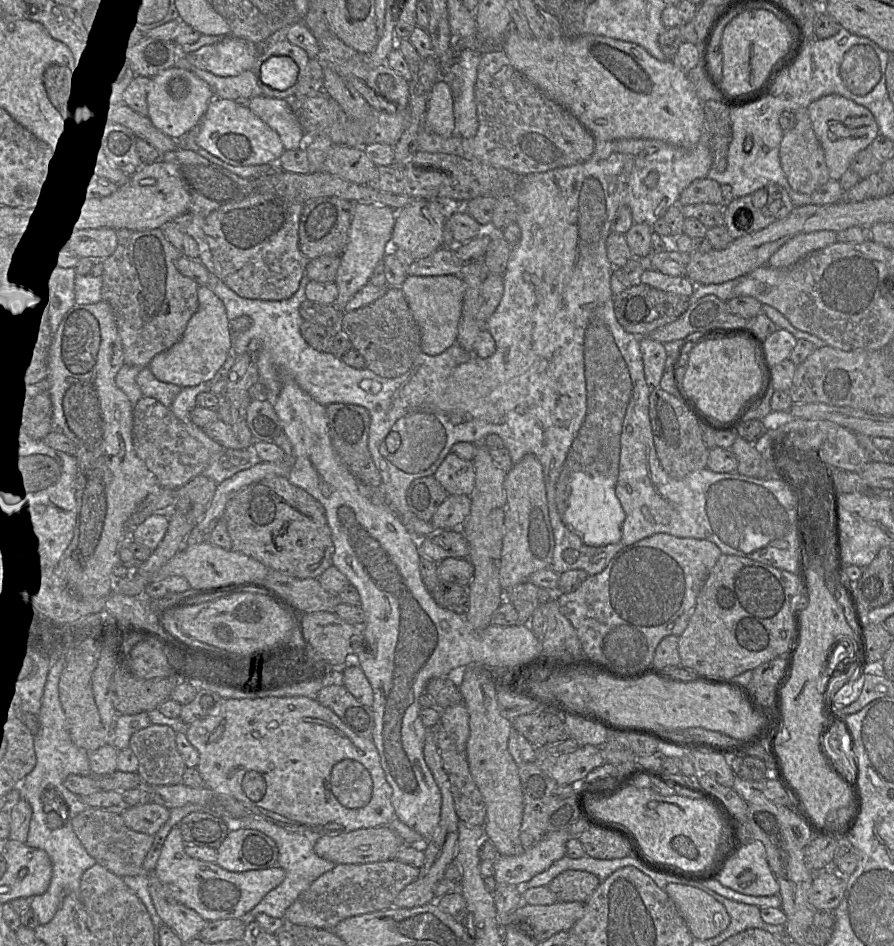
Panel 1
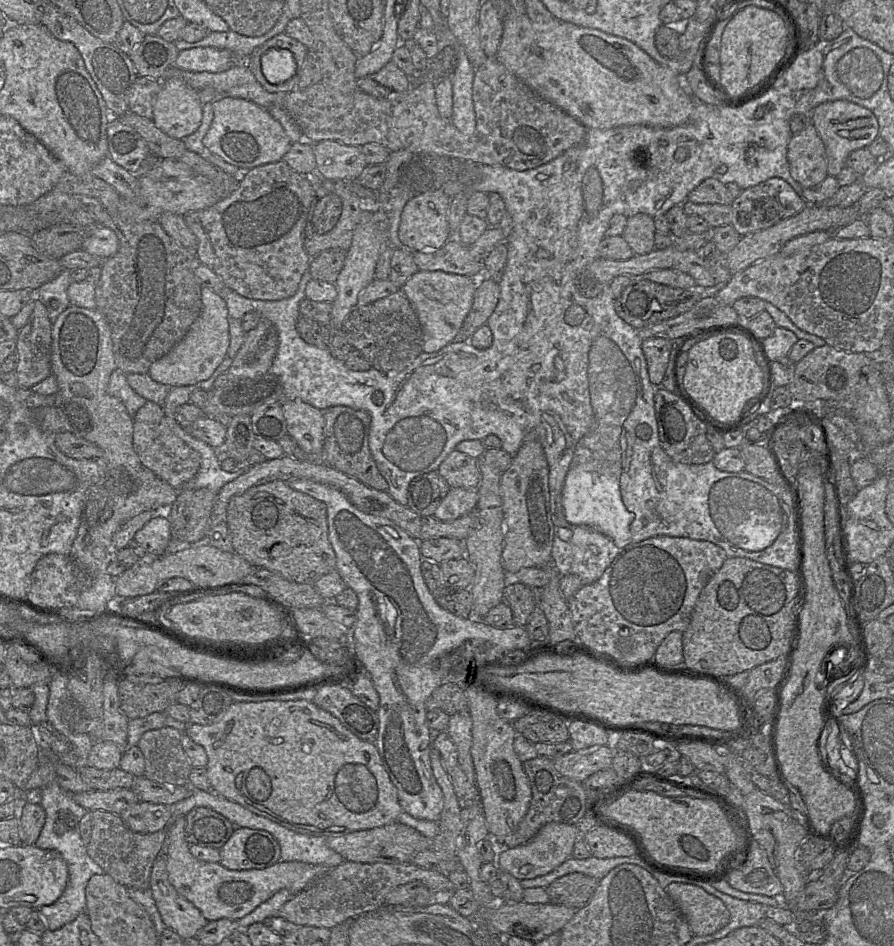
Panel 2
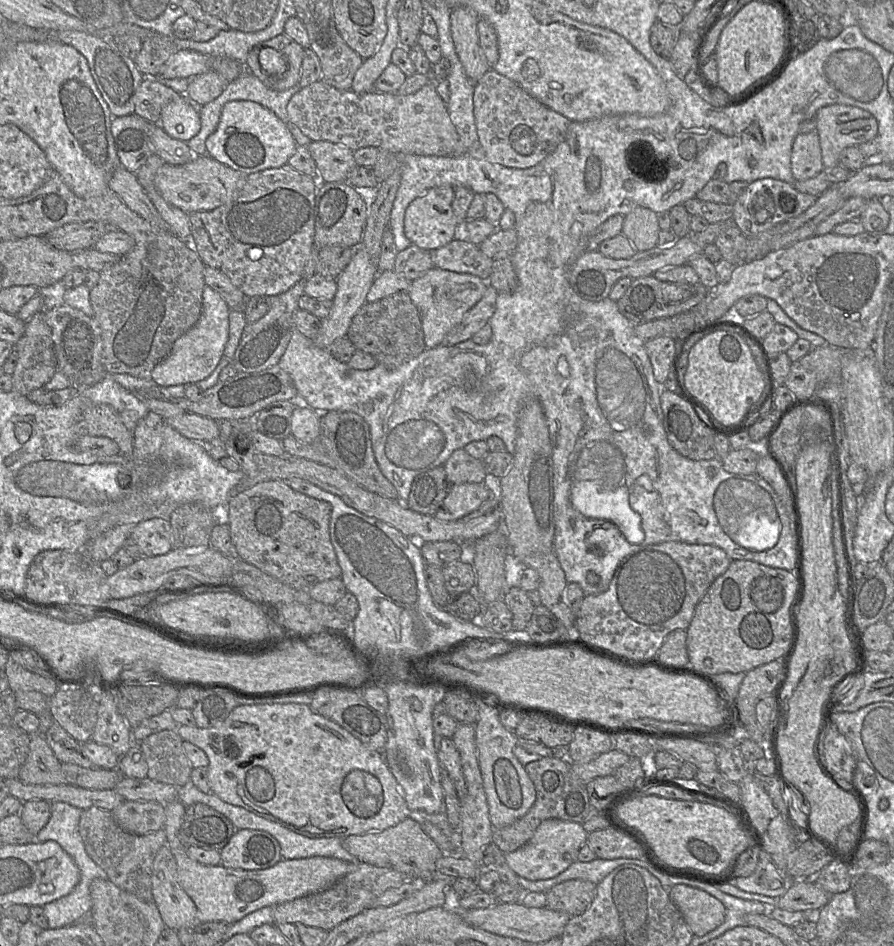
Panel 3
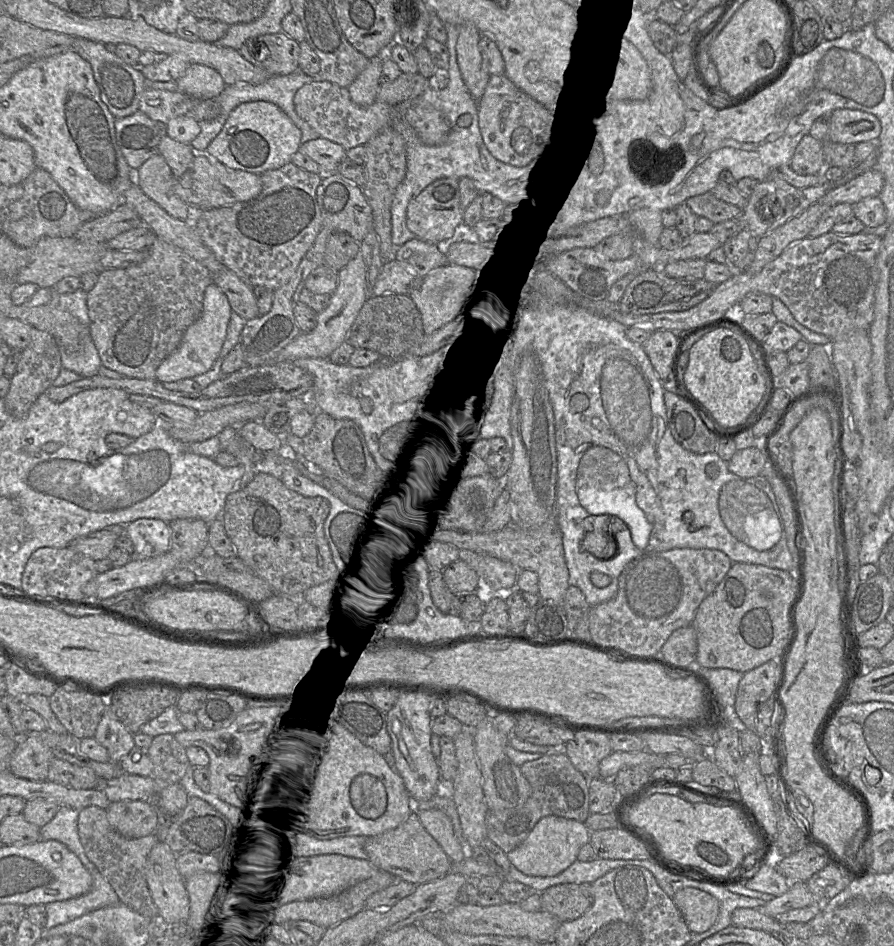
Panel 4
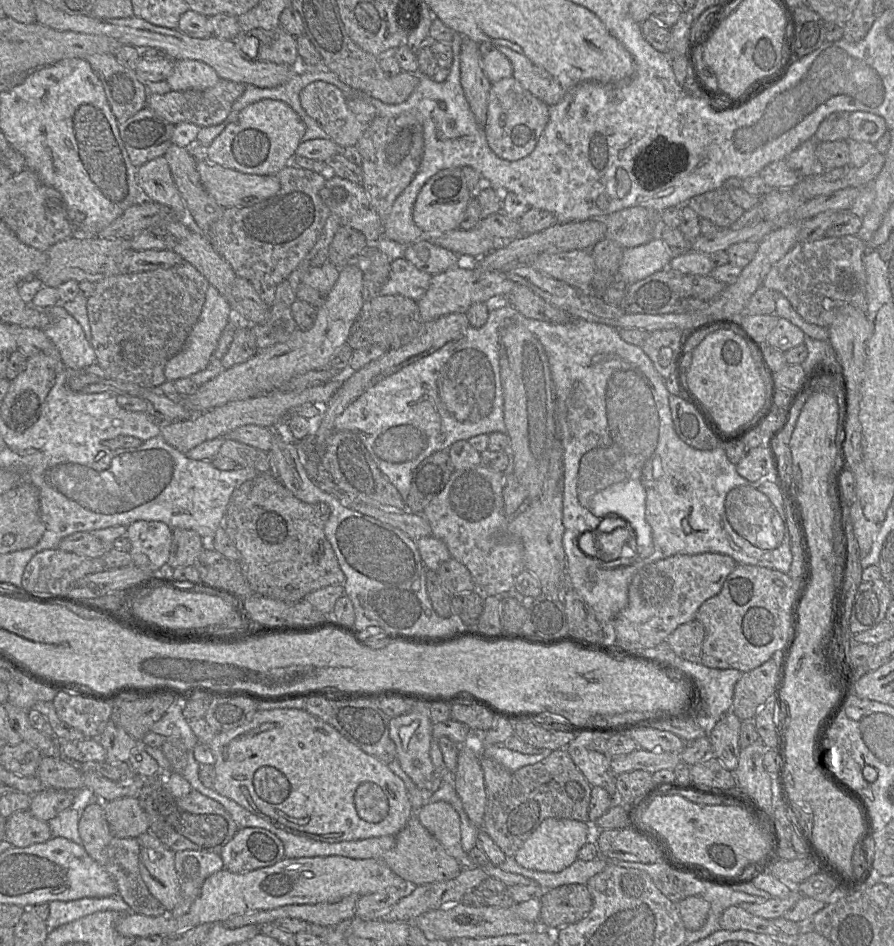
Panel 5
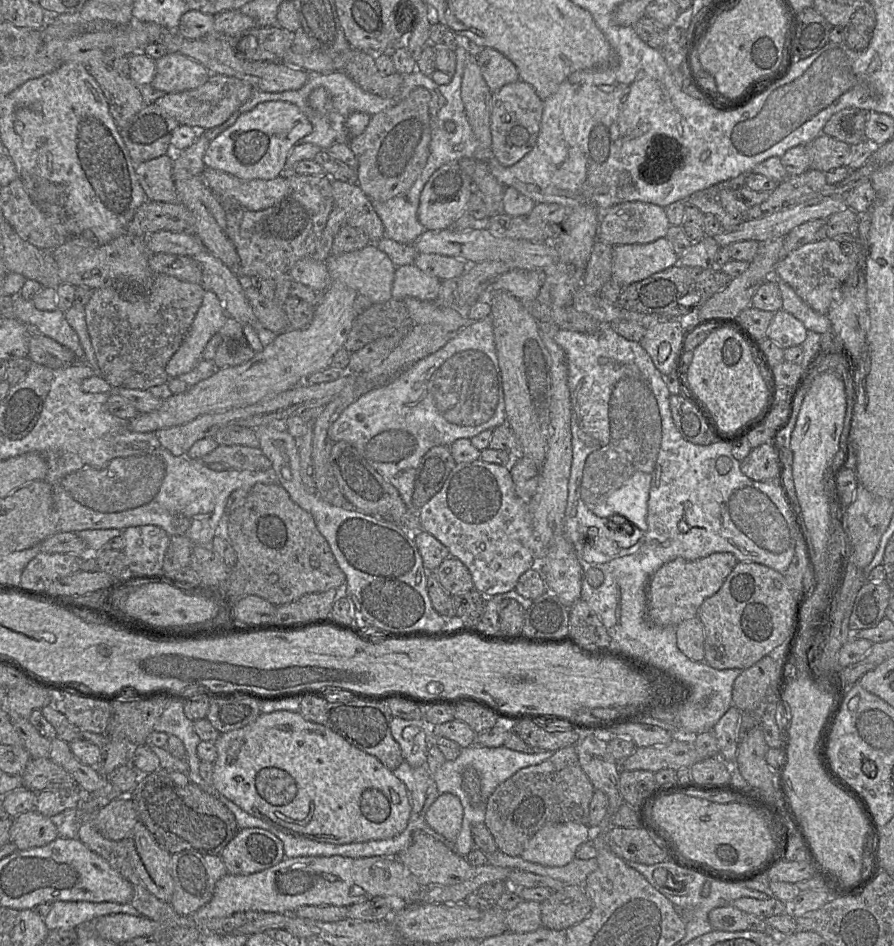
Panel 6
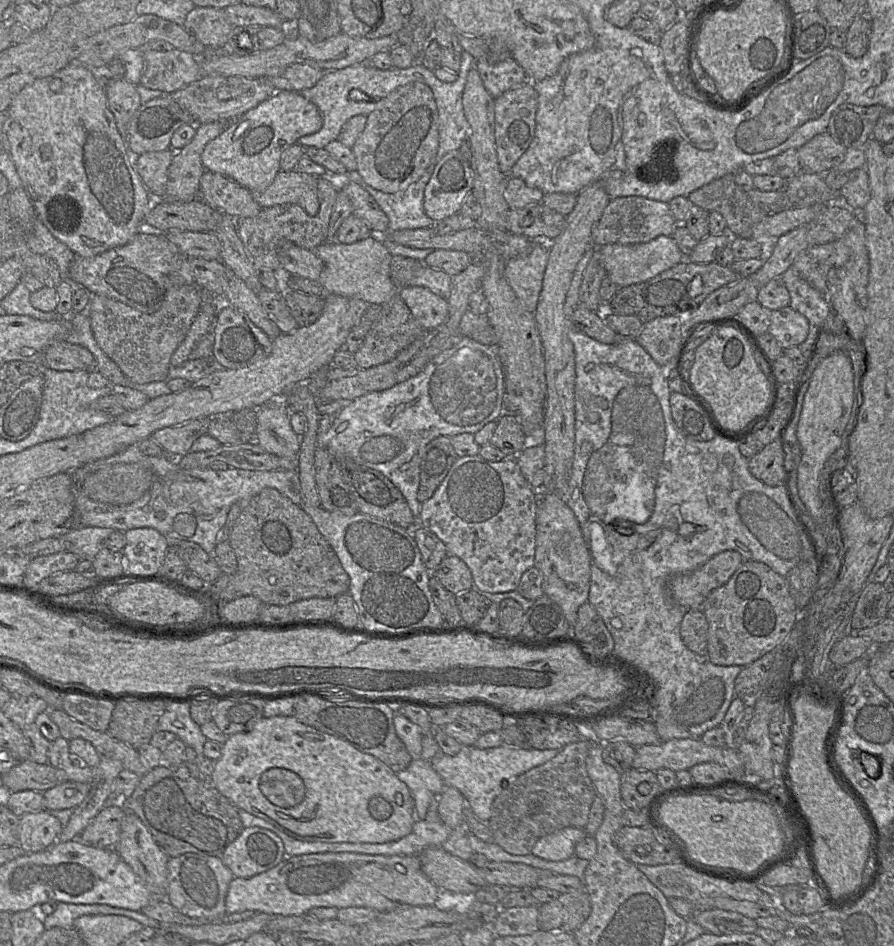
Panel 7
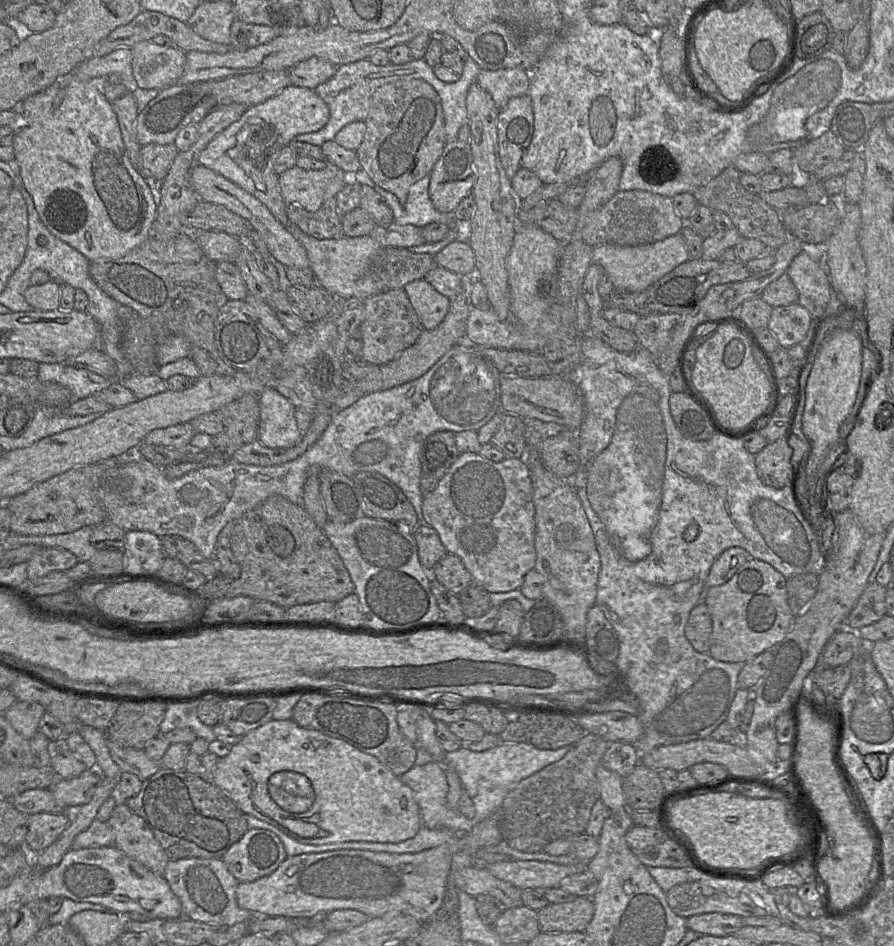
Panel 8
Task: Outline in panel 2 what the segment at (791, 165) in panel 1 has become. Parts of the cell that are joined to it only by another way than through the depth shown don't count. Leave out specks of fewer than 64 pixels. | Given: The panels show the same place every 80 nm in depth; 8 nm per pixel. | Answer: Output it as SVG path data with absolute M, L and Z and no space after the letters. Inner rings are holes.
M813 124L792 135L787 160L791 177L803 188L812 188L828 176L825 147Z

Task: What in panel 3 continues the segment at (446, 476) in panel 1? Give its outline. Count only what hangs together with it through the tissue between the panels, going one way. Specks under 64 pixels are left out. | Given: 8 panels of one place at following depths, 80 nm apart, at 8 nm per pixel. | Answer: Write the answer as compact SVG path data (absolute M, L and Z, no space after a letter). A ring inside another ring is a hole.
M464 448L455 450L443 466L453 485L489 480L482 460L472 457Z

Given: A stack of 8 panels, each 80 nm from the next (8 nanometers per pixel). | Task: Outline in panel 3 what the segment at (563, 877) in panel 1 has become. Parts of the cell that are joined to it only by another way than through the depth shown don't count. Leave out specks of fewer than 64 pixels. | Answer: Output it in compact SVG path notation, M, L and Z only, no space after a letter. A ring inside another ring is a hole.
M570 879L546 892L546 907L570 916L584 913L593 902L597 884L588 880Z

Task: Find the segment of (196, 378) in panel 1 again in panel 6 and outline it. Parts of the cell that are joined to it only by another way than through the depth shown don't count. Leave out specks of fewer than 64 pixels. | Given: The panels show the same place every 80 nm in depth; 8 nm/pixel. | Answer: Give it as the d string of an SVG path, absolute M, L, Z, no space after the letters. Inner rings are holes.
M206 290L181 345L168 361L166 371L169 379L188 373L198 364L206 344L219 332L227 317L216 293Z

